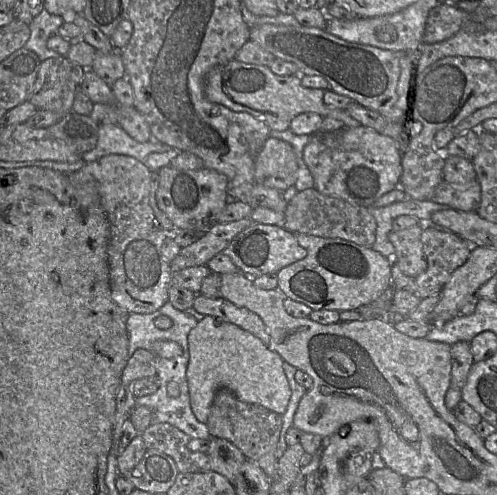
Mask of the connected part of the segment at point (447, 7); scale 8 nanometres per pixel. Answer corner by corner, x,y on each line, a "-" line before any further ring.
453,3
440,4
428,14
423,41
426,44
444,42
459,33
468,22
473,21

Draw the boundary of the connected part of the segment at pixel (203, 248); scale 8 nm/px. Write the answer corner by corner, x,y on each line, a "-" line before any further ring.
250,217
227,223
214,224
199,240
181,248
170,262
173,271
192,266
206,265
243,230
255,223

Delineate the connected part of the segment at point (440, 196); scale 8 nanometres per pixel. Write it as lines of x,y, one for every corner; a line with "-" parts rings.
477,179
465,186
454,186
442,181
435,189
431,200
454,210
477,211
481,202
481,187

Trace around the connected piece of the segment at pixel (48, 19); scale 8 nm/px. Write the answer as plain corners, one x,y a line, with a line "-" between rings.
47,10
41,11
29,23
31,34
24,48
35,52
41,61
49,58
62,60
63,56
47,47
47,41
51,36
57,35
59,27
66,19
71,18
53,15

